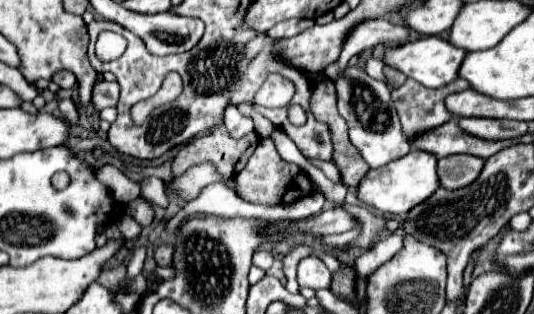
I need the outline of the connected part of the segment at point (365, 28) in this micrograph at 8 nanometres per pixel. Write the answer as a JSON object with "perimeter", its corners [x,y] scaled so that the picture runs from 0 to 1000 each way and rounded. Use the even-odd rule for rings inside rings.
{"perimeter":[[[719,57],[682,70],[663,96],[663,108],[652,115],[652,134],[644,140],[644,159],[633,191],[609,217],[612,248],[627,252],[648,220],[652,197],[663,172],[693,159],[708,140],[760,140],[768,127],[768,89],[764,83],[742,83],[723,70]]]}

